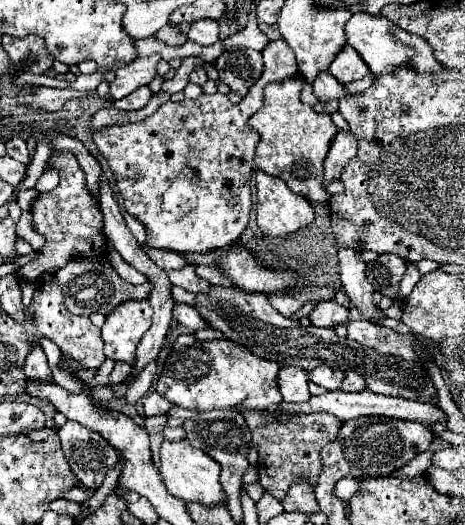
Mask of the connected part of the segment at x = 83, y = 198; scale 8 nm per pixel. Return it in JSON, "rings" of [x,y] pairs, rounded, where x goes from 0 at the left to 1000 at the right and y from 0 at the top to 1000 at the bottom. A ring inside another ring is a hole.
{"rings":[[[114,293],[105,309],[110,309],[110,320],[127,328],[131,343],[127,343],[127,354],[114,358],[110,366],[84,370],[84,377],[67,392],[71,430],[88,450],[97,450],[101,461],[88,476],[80,476],[80,488],[45,510],[58,533],[80,533],[80,526],[88,526],[92,518],[118,522],[123,514],[131,514],[144,499],[161,491],[213,495],[230,488],[230,453],[222,446],[222,408],[213,400],[213,385],[187,358],[183,331],[170,320],[166,305],[157,301],[157,293]]]}

